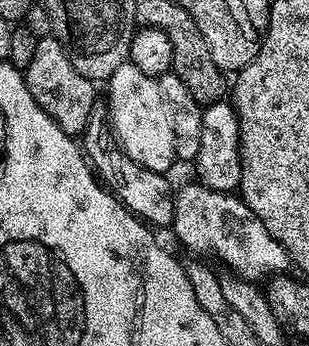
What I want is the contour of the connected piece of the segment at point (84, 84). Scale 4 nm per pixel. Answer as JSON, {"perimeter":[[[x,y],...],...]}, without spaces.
{"perimeter":[[[43,36],[35,46],[35,55],[24,68],[25,81],[31,90],[31,98],[47,110],[47,114],[68,136],[77,138],[84,133],[91,118],[93,105],[98,103],[99,96],[93,93],[94,81],[83,78],[75,66],[71,66],[68,50],[62,46],[56,36]]]}

